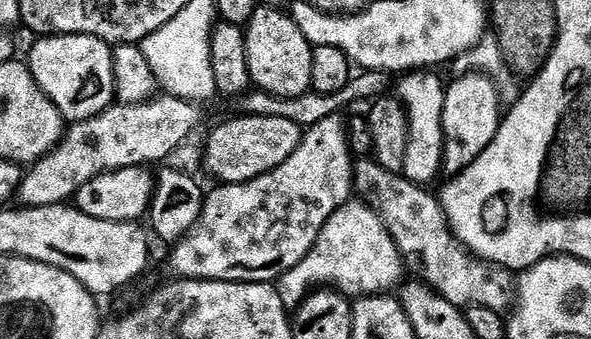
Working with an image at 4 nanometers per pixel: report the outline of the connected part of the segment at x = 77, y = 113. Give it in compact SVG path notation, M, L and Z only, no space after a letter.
M47 35L36 40L27 66L39 89L67 121L90 119L114 106L113 47L90 35Z

